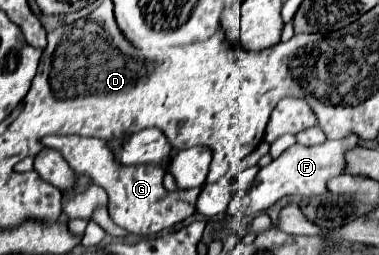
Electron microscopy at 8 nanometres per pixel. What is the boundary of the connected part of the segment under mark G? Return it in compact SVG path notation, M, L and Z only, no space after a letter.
M61 135L61 137L45 137L43 145L49 149L59 151L65 161L71 165L71 169L77 175L87 175L95 185L101 185L107 191L109 197L109 217L115 225L127 229L135 235L153 235L163 229L175 227L177 223L183 223L195 213L195 203L201 193L201 187L195 189L177 189L173 193L167 193L163 189L162 179L165 175L165 167L157 163L145 163L145 165L129 165L121 167L111 159L111 151L107 143L101 139L87 139L77 135Z

